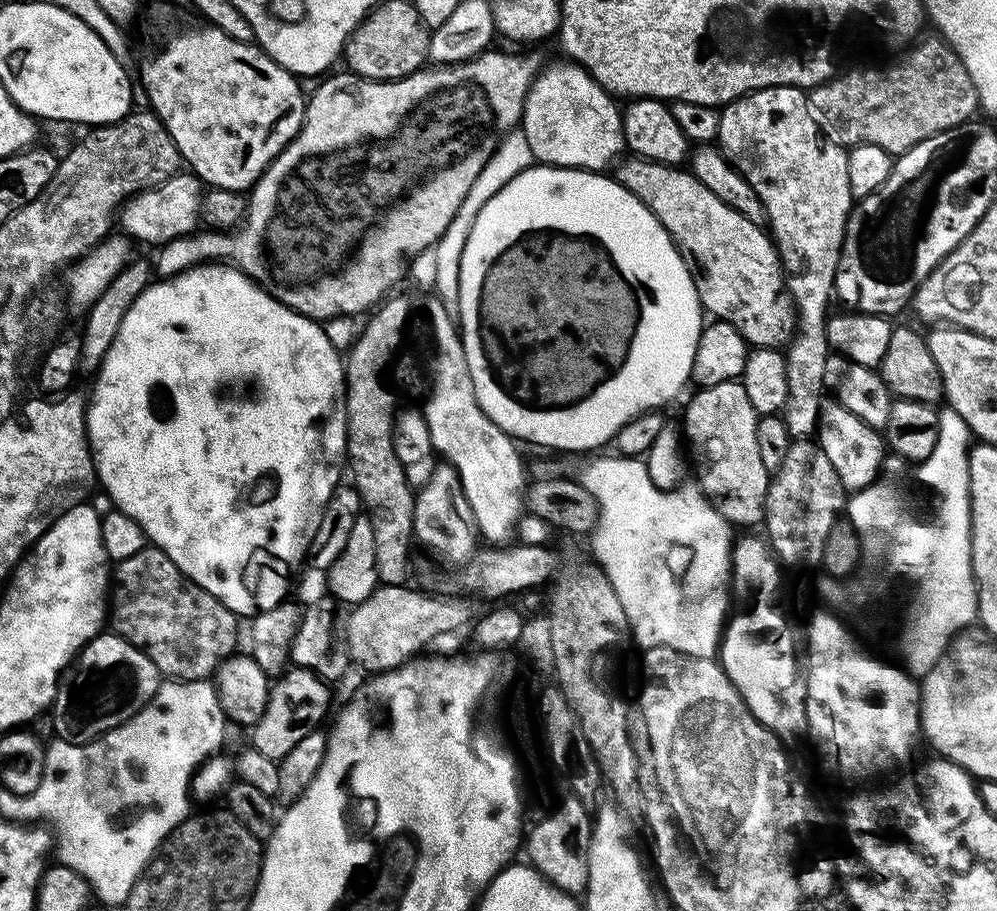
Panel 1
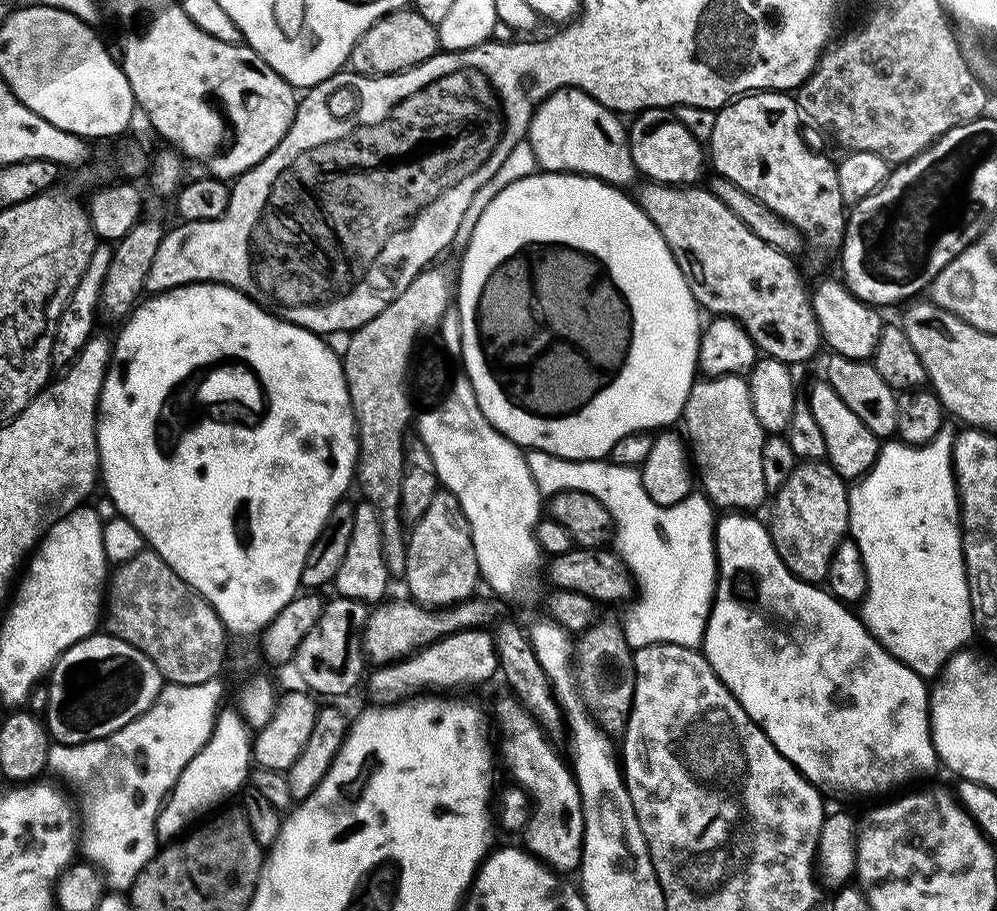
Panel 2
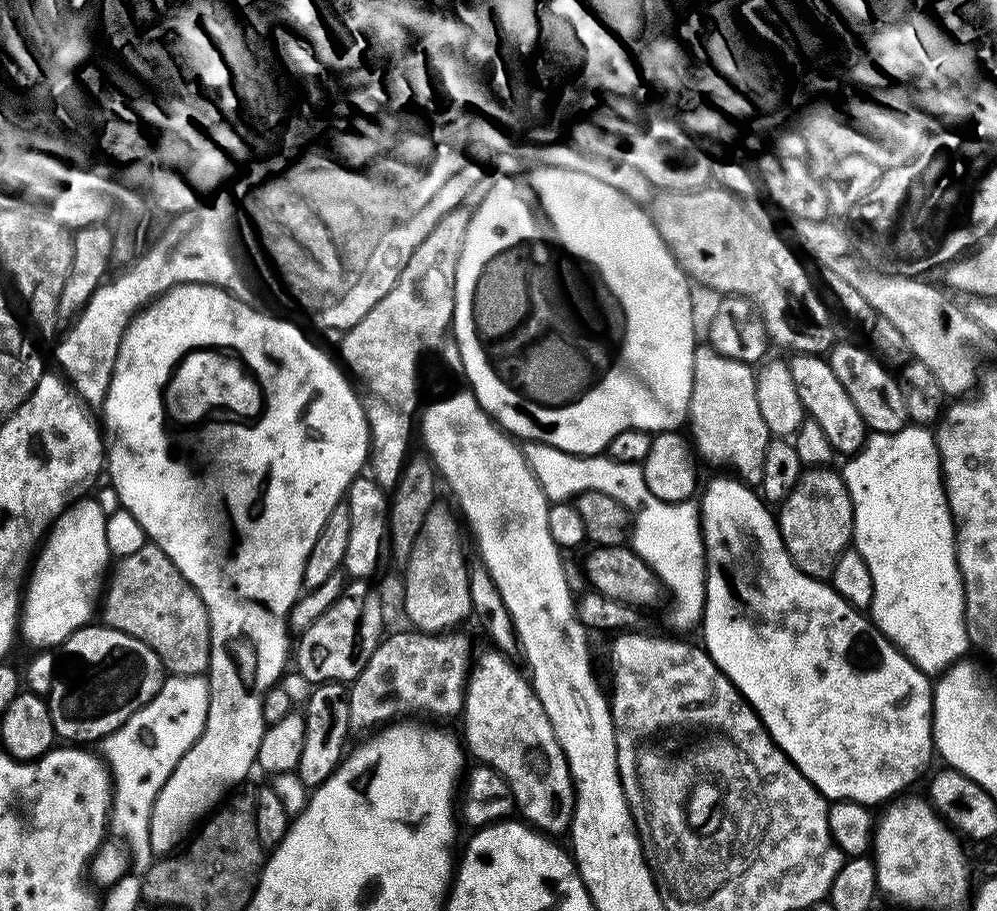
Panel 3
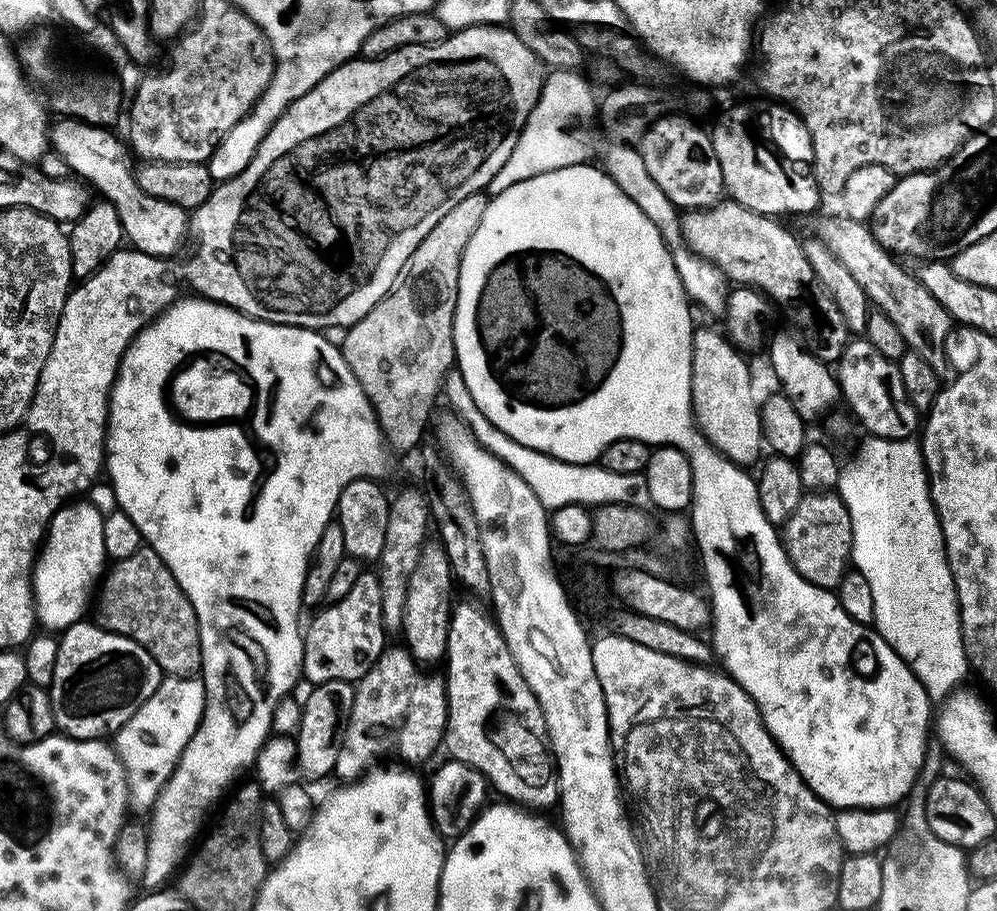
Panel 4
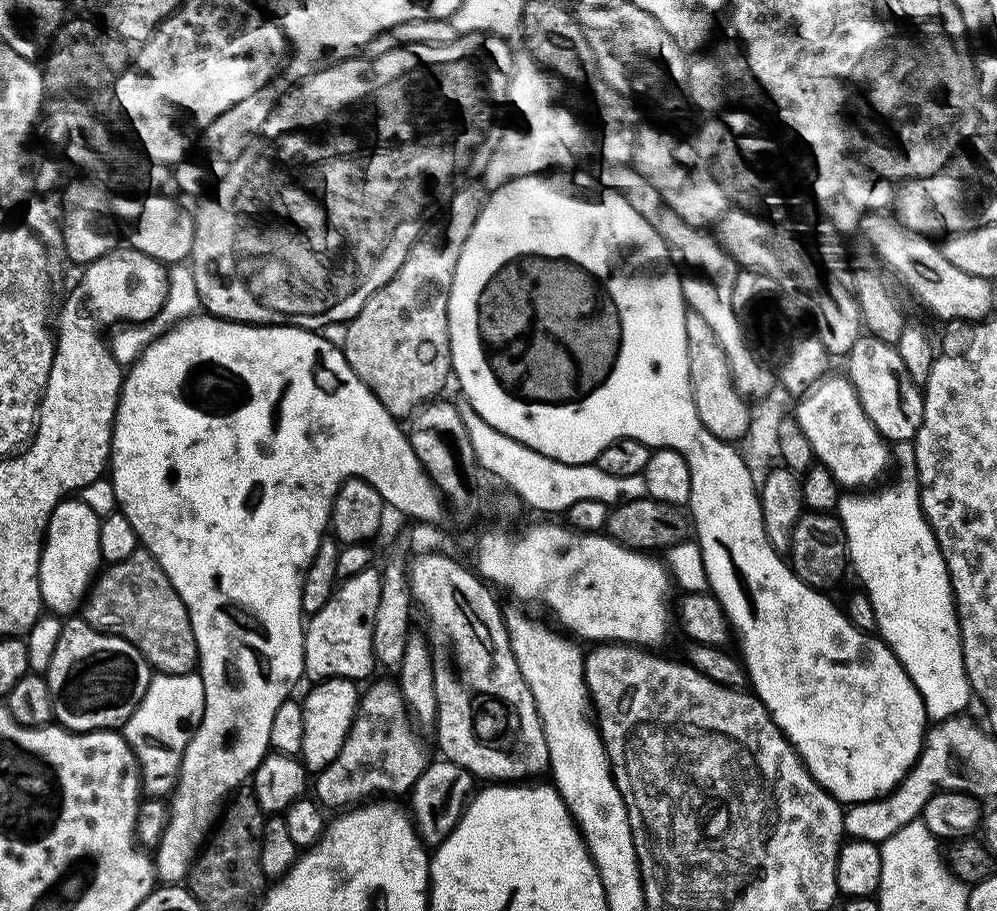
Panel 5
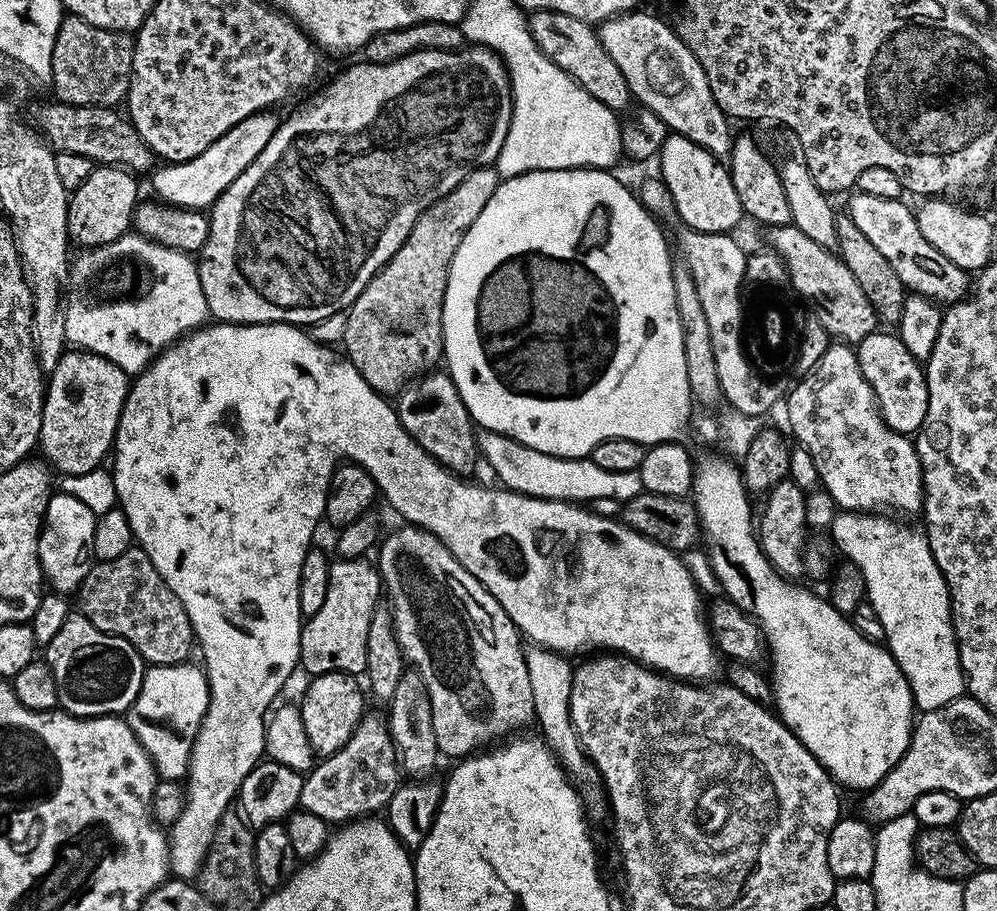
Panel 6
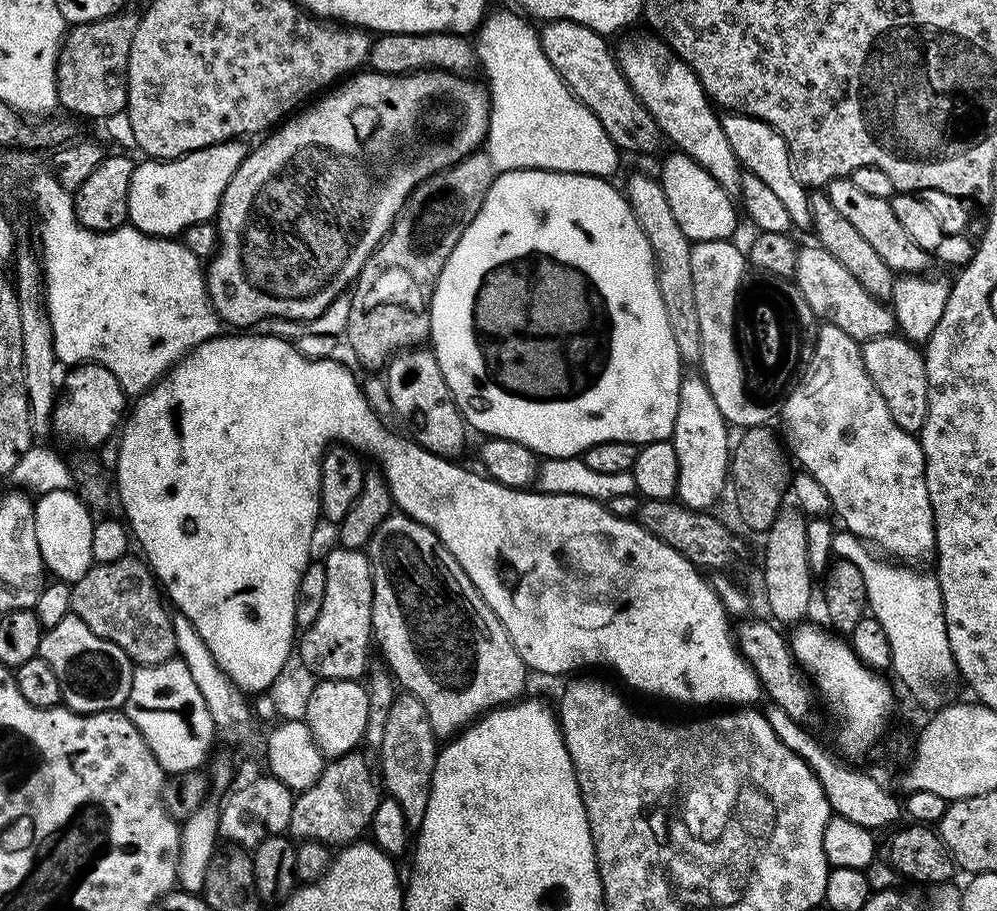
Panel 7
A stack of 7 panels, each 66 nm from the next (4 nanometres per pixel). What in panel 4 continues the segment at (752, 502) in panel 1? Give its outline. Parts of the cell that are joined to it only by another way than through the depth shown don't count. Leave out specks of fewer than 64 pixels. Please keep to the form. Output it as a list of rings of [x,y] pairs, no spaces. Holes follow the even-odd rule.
[[[697,327],[692,333],[692,415],[696,417],[700,433],[727,460],[741,466],[755,465],[761,459],[760,448],[764,438],[760,422],[761,405],[758,400],[756,404],[752,372],[743,360],[744,356],[719,330]]]

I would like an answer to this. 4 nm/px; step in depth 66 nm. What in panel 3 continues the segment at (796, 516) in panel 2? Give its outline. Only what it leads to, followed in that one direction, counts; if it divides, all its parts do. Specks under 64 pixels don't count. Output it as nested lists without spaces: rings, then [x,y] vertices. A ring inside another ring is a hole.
[[[829,467],[805,469],[787,498],[781,501],[777,524],[791,560],[803,573],[829,579],[833,564],[853,539],[853,504],[843,475]]]

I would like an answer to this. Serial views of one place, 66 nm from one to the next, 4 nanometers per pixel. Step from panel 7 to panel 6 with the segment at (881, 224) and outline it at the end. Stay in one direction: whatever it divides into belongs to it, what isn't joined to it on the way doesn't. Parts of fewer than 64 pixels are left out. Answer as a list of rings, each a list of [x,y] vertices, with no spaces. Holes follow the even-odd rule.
[[[859,190],[850,195],[852,196],[846,209],[847,216],[886,259],[907,291],[938,304],[956,303],[969,293],[969,273],[929,244],[917,226],[913,209],[908,208],[904,204],[905,201],[875,198],[874,195]]]

